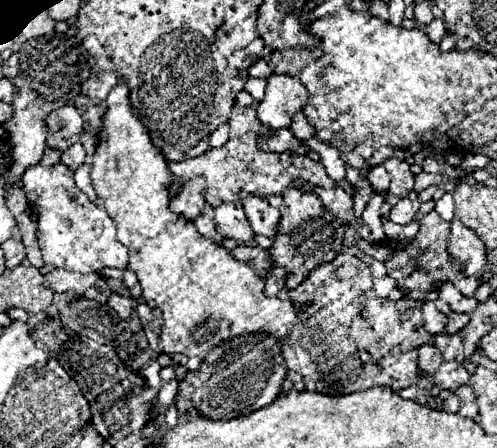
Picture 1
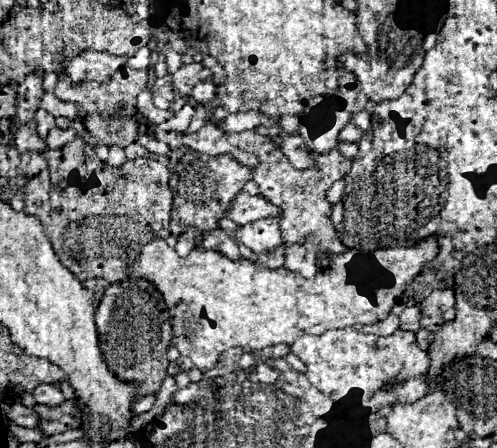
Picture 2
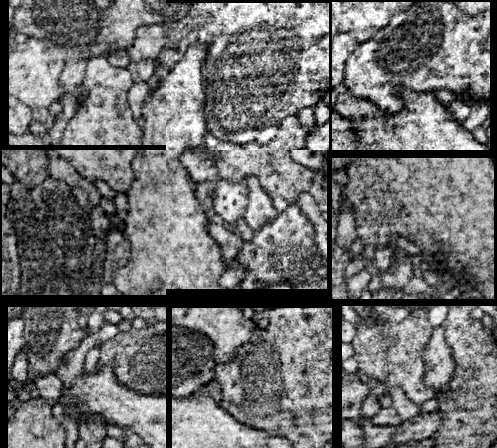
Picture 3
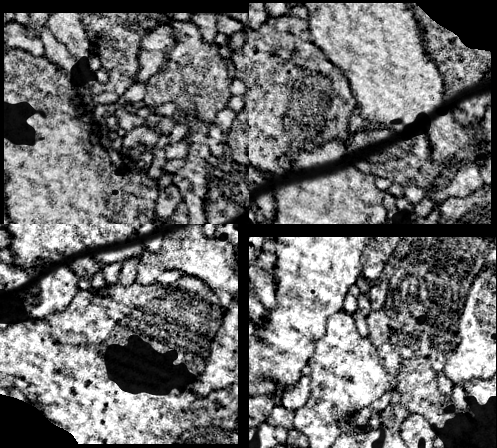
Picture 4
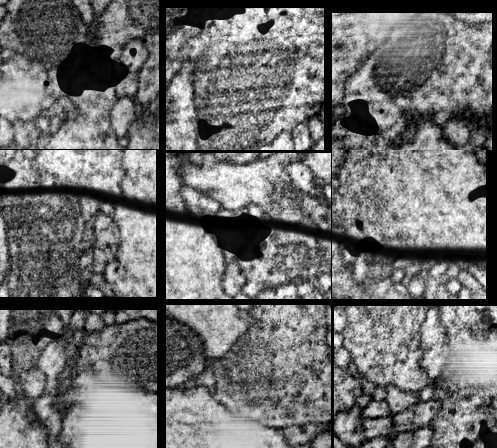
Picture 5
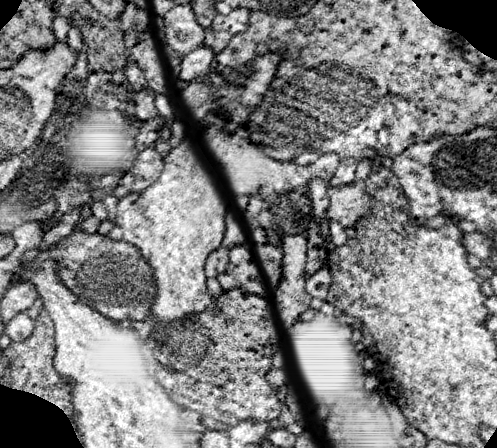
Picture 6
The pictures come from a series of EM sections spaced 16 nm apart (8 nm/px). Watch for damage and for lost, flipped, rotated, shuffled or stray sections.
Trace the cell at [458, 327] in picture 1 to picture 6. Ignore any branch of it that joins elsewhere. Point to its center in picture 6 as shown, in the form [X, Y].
[280, 437]

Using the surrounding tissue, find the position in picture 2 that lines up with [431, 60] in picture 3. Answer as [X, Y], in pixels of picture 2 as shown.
[386, 14]

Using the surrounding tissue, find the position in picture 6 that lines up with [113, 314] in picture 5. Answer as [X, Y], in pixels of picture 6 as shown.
[110, 227]

